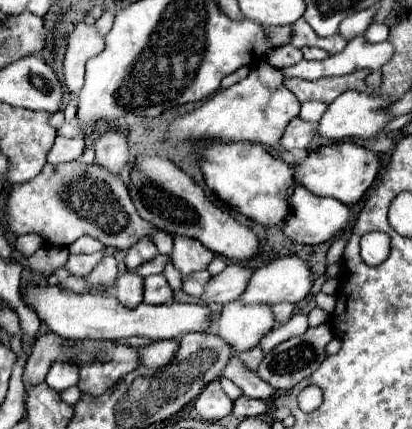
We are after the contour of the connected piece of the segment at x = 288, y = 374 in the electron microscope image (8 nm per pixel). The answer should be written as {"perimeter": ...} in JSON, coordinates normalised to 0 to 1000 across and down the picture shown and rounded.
{"perimeter":[[[791,758],[777,762],[752,762],[738,781],[728,786],[709,786],[689,800],[680,800],[675,809],[665,809],[665,818],[655,818],[636,846],[626,851],[626,879],[641,883],[655,902],[665,902],[670,911],[704,911],[718,893],[728,893],[733,883],[743,883],[762,855],[772,855],[772,846],[782,846],[782,837],[791,837],[786,809],[791,800],[806,790],[806,772]]]}

